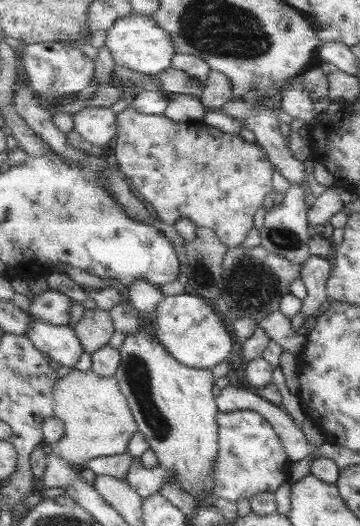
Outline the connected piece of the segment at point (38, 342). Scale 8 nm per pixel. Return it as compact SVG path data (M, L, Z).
M34 318L29 325L27 336L49 359L54 359L64 367L74 369L84 355L83 342L74 327L52 325Z

